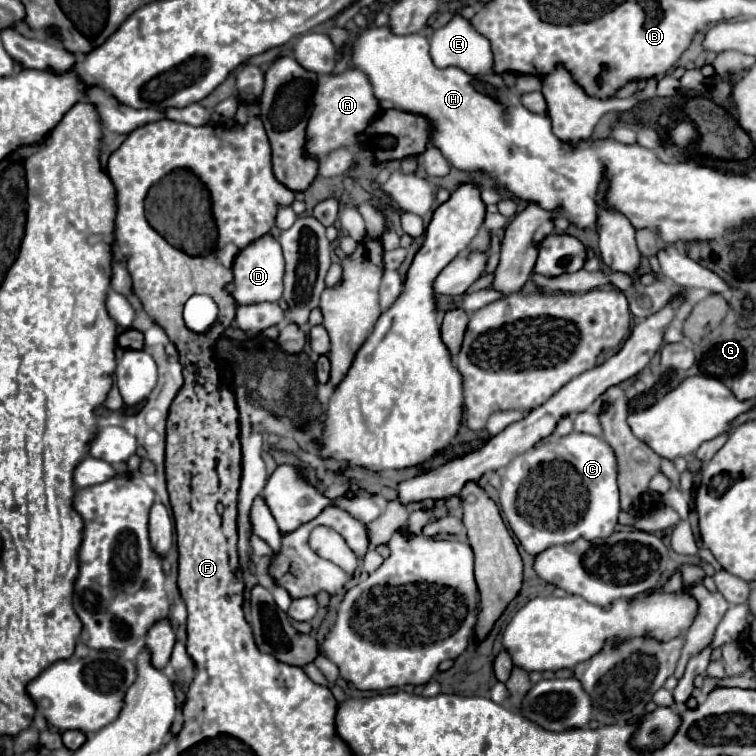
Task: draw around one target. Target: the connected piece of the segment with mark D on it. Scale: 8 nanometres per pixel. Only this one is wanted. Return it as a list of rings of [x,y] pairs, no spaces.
[[[271,233],[259,237],[259,241],[251,241],[251,245],[243,247],[233,261],[233,291],[231,297],[237,305],[255,305],[259,301],[279,301],[283,297],[283,251]]]

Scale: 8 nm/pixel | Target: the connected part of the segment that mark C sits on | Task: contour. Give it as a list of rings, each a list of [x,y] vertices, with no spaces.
[[[583,433],[537,443],[527,453],[517,455],[501,471],[501,509],[511,531],[529,555],[539,555],[551,545],[571,543],[579,537],[585,537],[587,541],[609,537],[615,531],[619,515],[617,459],[613,449],[601,437]]]

